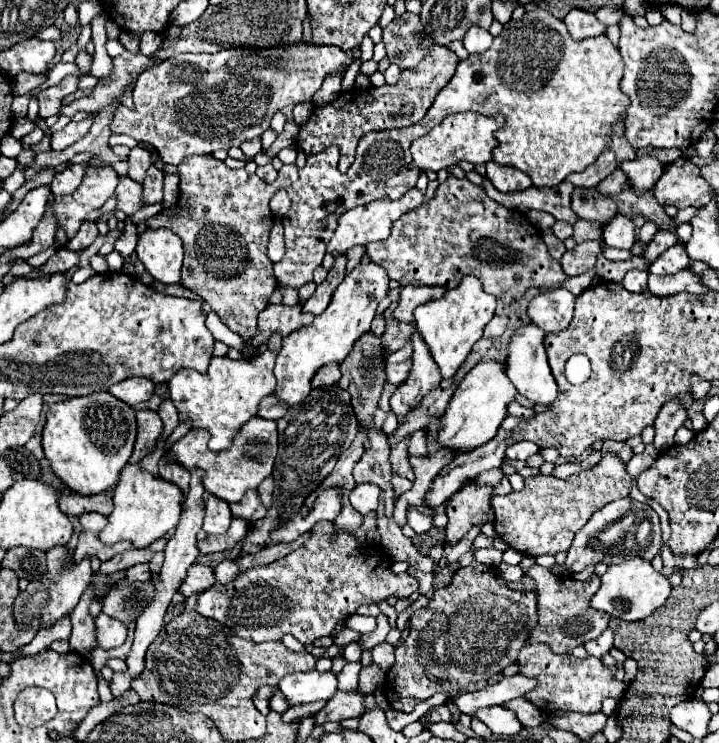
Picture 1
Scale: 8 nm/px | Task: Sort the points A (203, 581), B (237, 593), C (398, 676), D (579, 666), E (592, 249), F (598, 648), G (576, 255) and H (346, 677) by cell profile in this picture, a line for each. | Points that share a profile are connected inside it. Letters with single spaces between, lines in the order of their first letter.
A
B
C
D
E G
F
H

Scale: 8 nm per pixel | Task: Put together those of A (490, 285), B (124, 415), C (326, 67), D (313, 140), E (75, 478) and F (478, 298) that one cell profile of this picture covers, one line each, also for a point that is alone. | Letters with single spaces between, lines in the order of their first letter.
A
B E
C
D
F

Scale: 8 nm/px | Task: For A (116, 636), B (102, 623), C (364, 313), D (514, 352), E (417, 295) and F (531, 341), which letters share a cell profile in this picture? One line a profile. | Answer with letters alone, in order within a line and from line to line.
A B
C
D F
E

